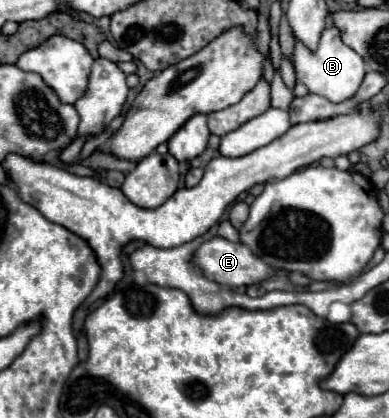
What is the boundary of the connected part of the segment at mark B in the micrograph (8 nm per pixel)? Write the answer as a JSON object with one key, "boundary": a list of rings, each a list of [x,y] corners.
{"boundary":[[[327,26],[323,30],[317,50],[309,50],[305,44],[295,42],[293,66],[295,66],[297,82],[303,82],[311,94],[325,96],[331,102],[343,102],[351,98],[359,90],[359,84],[363,82],[365,76],[363,58],[341,42],[341,32],[337,30],[337,26]]]}

